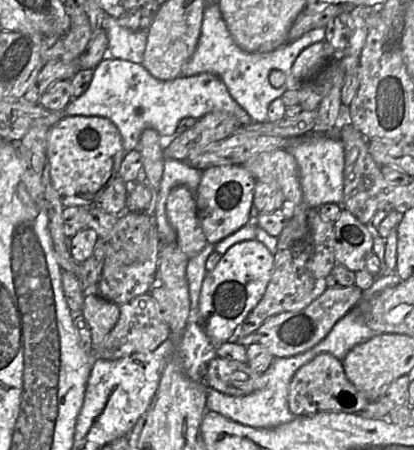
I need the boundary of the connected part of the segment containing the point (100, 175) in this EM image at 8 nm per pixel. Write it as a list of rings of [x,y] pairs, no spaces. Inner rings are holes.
[[[69,116],[50,128],[47,154],[52,185],[64,207],[92,207],[118,177],[125,157],[117,127],[98,116]]]

